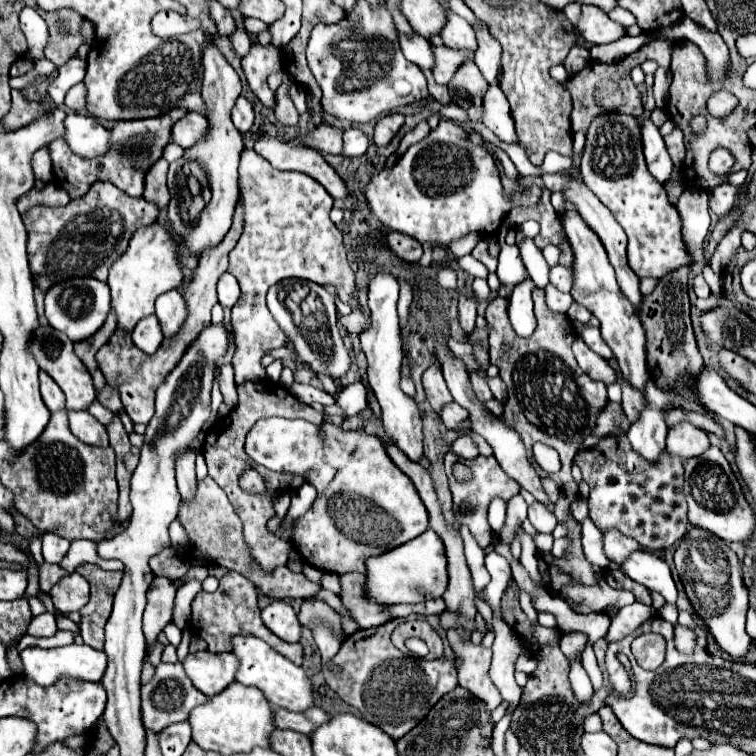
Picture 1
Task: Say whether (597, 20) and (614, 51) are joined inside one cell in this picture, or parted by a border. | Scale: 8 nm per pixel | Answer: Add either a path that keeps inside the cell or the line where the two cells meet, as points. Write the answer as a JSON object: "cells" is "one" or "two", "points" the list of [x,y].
{"cells":"two","points":[[589,46],[610,44],[611,42],[623,39],[627,35]]}

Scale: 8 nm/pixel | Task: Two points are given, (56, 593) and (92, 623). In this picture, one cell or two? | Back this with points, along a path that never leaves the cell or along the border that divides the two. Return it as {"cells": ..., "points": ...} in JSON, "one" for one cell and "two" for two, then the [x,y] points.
{"cells":"two","points":[[75,572],[81,574],[81,576],[83,576],[84,579],[87,579],[90,584],[90,600],[89,602],[87,602],[87,605],[80,611]]}

